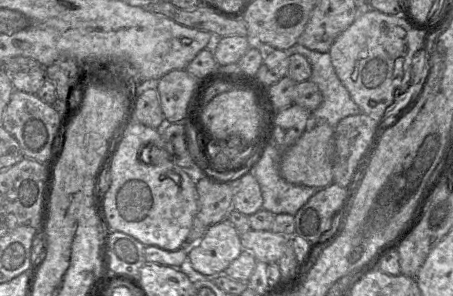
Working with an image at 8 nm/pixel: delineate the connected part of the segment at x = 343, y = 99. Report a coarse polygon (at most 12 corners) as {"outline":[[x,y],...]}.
{"outline":[[299,43],[307,58],[309,80],[323,96],[310,127],[363,114],[338,78],[329,52]]}

